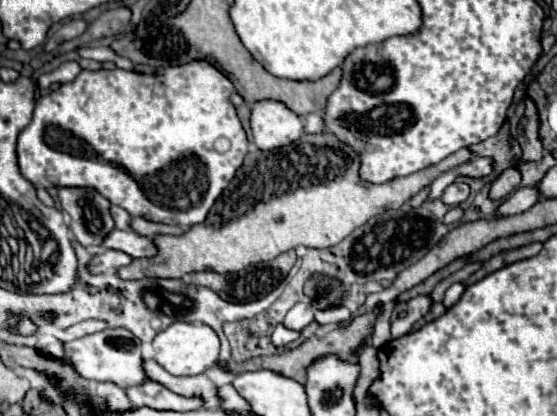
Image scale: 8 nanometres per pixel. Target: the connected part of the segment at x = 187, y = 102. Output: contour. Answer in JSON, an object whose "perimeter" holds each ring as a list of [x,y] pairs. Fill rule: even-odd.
{"perimeter":[[[204,60],[198,62],[190,62],[186,66],[178,66],[178,68],[166,68],[166,70],[158,70],[154,76],[144,76],[144,74],[136,74],[136,72],[126,72],[120,68],[114,70],[100,70],[100,72],[90,72],[90,70],[82,70],[78,74],[78,78],[70,84],[62,84],[58,90],[50,92],[48,96],[42,96],[36,102],[34,108],[34,116],[32,122],[18,134],[18,144],[16,144],[16,156],[18,156],[18,168],[20,174],[32,182],[36,188],[62,188],[62,186],[88,186],[98,190],[102,196],[106,196],[112,204],[122,206],[124,210],[128,210],[132,216],[142,216],[146,220],[152,222],[162,222],[162,224],[176,224],[184,230],[188,230],[194,224],[200,224],[206,220],[210,208],[214,206],[214,202],[218,200],[218,196],[226,190],[226,186],[230,184],[230,180],[234,178],[236,170],[242,166],[246,154],[248,154],[248,140],[246,140],[246,132],[242,130],[242,124],[236,116],[234,106],[230,104],[230,94],[234,92],[234,84],[230,84],[230,80],[226,78],[226,74],[218,72],[218,68],[214,68],[212,64],[206,64]],[[218,140],[226,140],[230,142],[230,148],[226,152],[218,150]]]}

